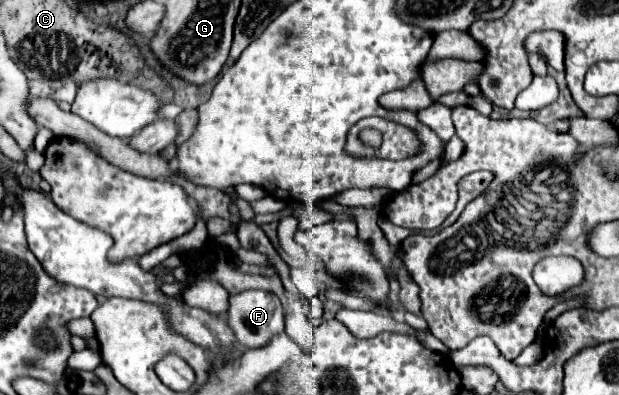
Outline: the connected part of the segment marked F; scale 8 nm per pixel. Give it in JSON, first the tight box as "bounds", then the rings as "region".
{"bounds":[228,290,284,348],"region":[[[244,290],[240,294],[230,296],[230,308],[228,308],[228,324],[234,328],[236,338],[246,348],[260,348],[268,344],[268,340],[284,330],[284,308],[276,294],[266,290]]]}

